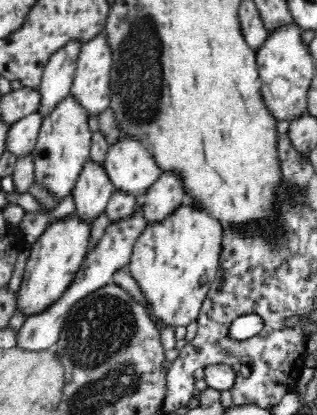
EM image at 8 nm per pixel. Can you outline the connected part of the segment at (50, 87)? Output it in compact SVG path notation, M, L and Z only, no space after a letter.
M72 38L66 45L60 47L43 67L38 87L42 94L40 111L43 114L50 112L65 95L70 93L82 45L80 38Z

